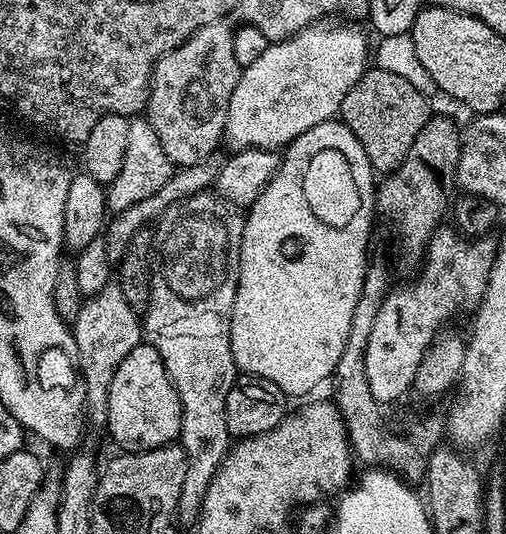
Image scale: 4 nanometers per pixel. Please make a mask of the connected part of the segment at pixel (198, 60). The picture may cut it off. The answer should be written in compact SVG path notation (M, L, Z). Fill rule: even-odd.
M228 20L206 24L194 31L181 46L162 55L152 70L146 117L154 132L158 132L158 140L162 140L162 148L166 148L166 156L170 156L173 167L189 166L206 160L206 156L217 153L219 146L216 145L224 138L230 96L234 96L242 69L238 60L234 60L233 33L234 26Z

